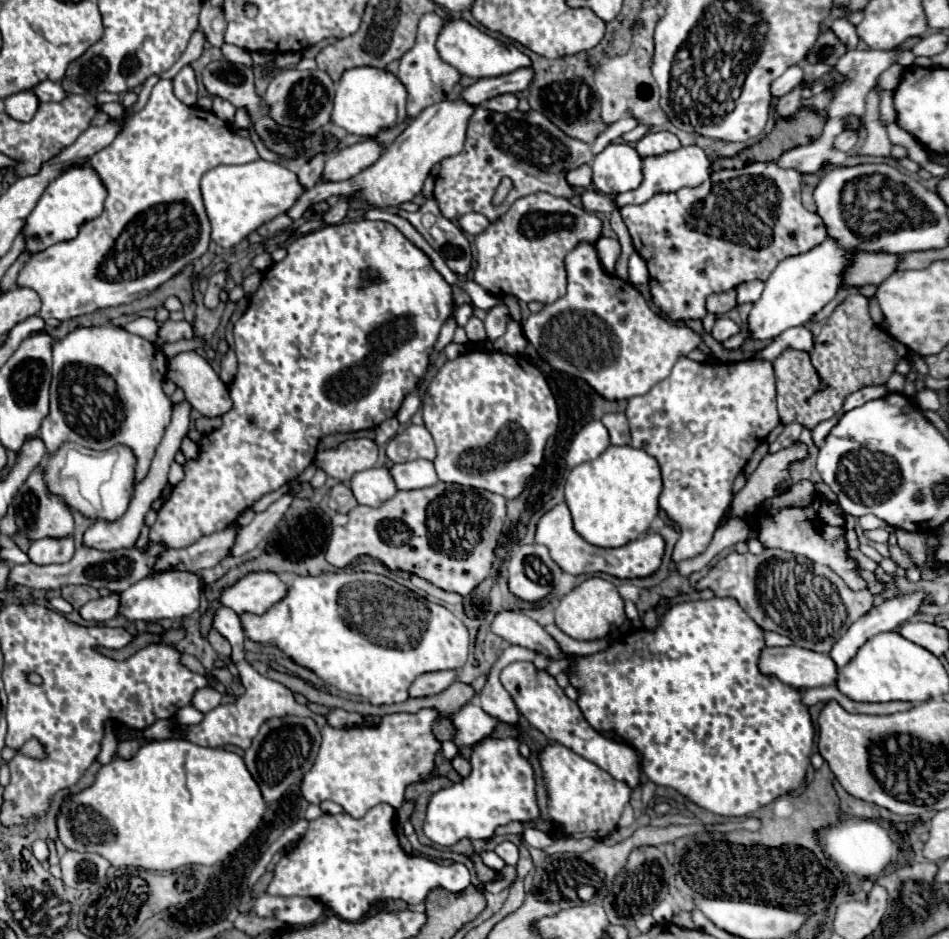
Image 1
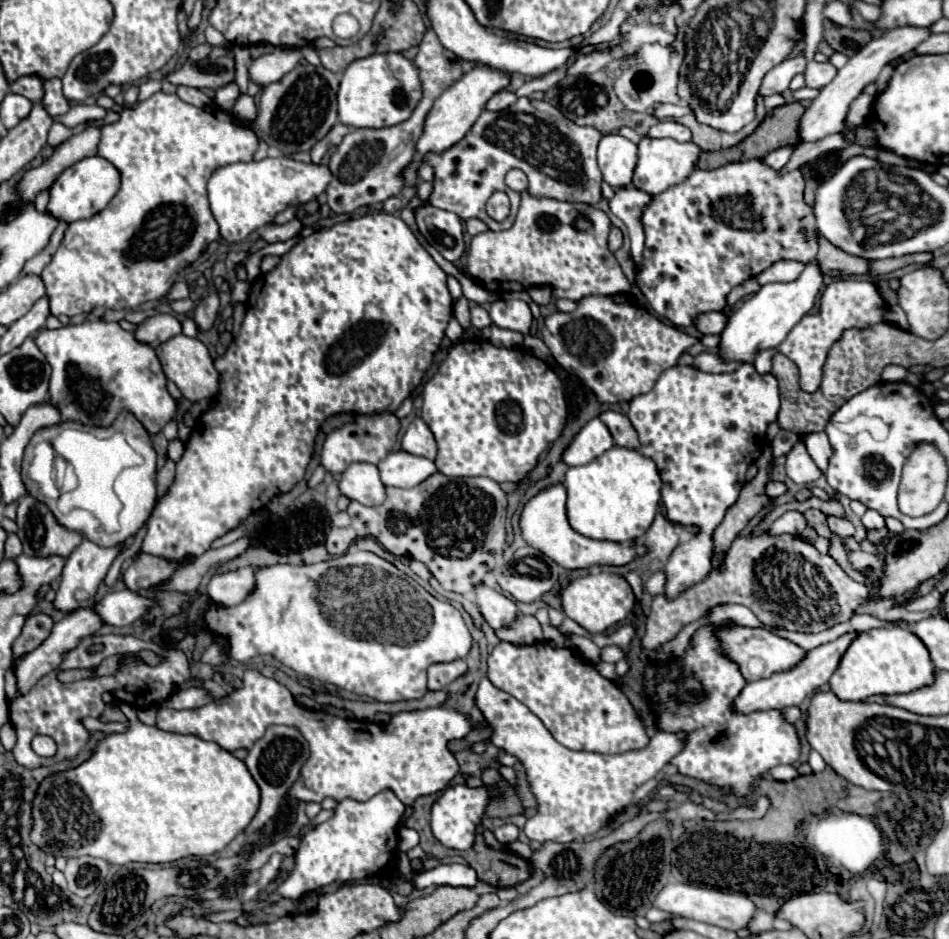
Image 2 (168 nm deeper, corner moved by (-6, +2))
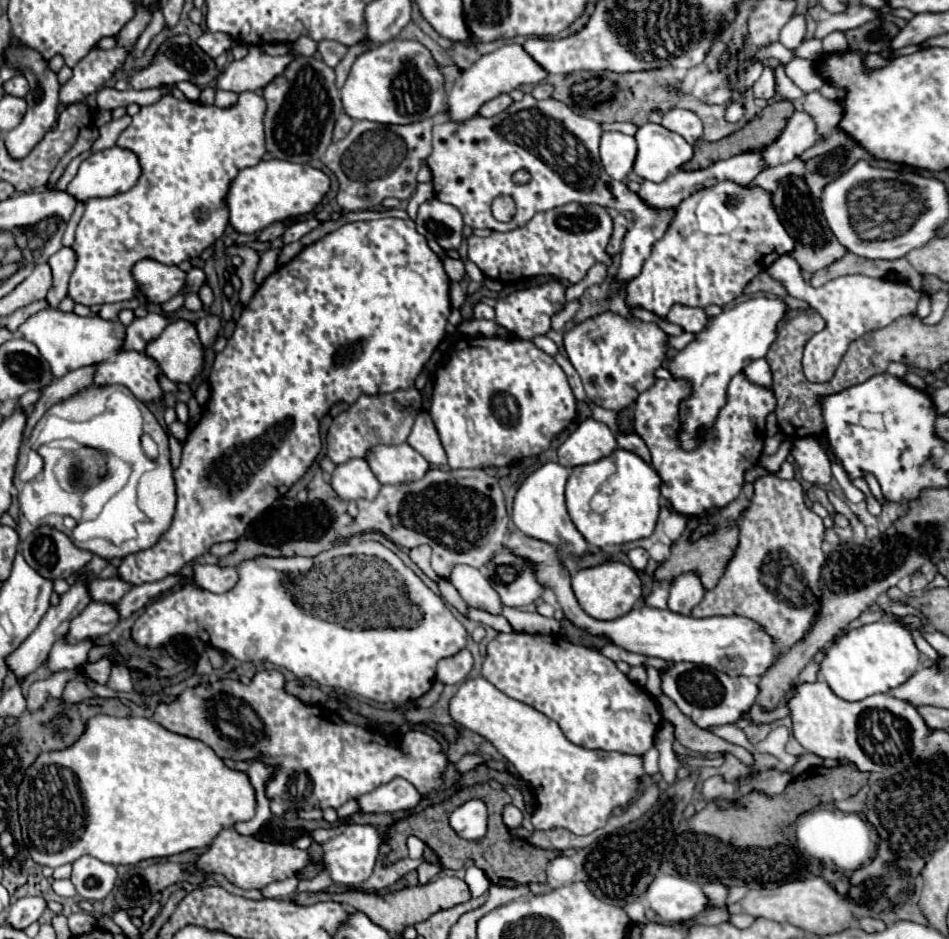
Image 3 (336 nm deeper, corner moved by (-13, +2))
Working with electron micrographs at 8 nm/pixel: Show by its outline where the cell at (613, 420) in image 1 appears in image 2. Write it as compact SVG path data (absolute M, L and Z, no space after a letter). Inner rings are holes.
M608 410L608 412L602 412L600 420L608 426L608 430L610 430L616 446L624 446L624 448L632 448L632 450L640 448L638 434L636 434L636 430L632 428L630 420L624 414Z

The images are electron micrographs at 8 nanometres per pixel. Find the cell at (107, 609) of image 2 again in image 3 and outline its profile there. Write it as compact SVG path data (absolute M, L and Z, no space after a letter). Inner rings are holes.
M91 602L85 606L85 610L79 616L71 620L65 640L69 644L77 644L87 638L95 640L99 636L109 634L117 622L119 622L119 614L115 612L115 604Z

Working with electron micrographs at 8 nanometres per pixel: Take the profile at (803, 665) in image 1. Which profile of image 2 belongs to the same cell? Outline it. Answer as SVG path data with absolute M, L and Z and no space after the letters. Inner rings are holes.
M732 626L732 628L718 632L718 636L720 636L724 652L740 664L740 672L744 672L744 678L750 682L760 680L760 678L768 678L778 672L786 672L786 670L798 666L802 662L802 658L806 656L806 650L802 650L794 642L784 640L776 634L770 634L768 630L762 630L762 628Z

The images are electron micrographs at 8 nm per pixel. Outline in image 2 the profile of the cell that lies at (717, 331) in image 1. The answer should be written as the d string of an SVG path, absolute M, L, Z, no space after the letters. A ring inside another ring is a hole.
M706 312L704 316L700 316L700 320L696 320L696 328L702 334L722 334L726 324L728 318L724 312Z

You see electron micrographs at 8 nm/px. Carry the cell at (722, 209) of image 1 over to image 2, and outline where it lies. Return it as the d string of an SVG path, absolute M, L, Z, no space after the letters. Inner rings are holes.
M746 160L746 162L736 162L736 164L726 164L724 168L716 170L700 170L696 168L692 176L684 182L678 184L676 188L668 188L660 196L652 196L652 202L644 206L642 210L642 226L646 234L646 246L644 246L644 256L642 256L642 270L636 272L636 284L640 286L642 294L650 302L650 306L656 310L656 314L668 318L674 326L694 326L696 318L704 312L714 312L714 310L724 310L726 308L726 296L728 292L742 284L744 280L758 276L772 264L780 260L796 260L806 264L818 254L818 230L816 230L816 216L814 210L804 202L804 178L800 170L792 172L780 172L770 168L764 160Z

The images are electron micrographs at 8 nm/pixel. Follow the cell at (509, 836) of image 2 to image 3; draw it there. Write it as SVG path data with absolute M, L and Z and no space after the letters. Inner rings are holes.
M505 804L505 808L503 808L503 822L507 824L507 828L517 828L517 826L521 826L521 822L523 822L523 816L521 816L521 810L517 808L517 806L513 806L513 804Z

